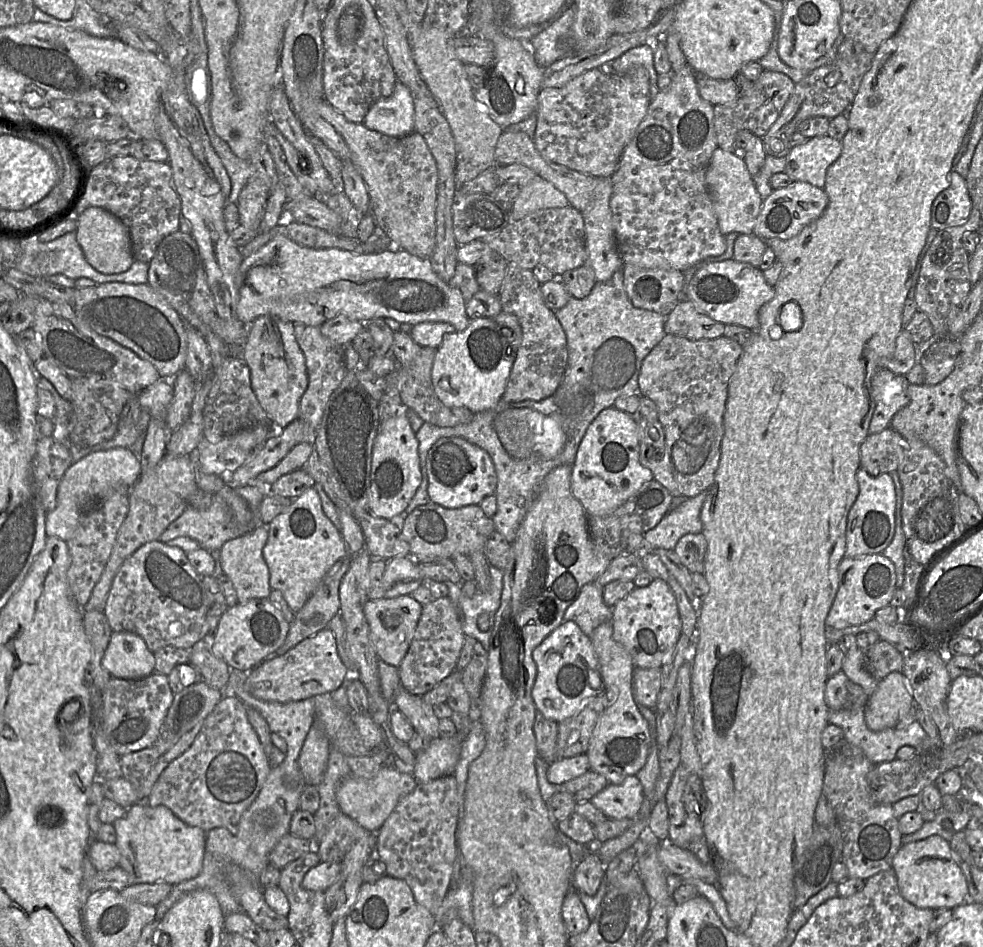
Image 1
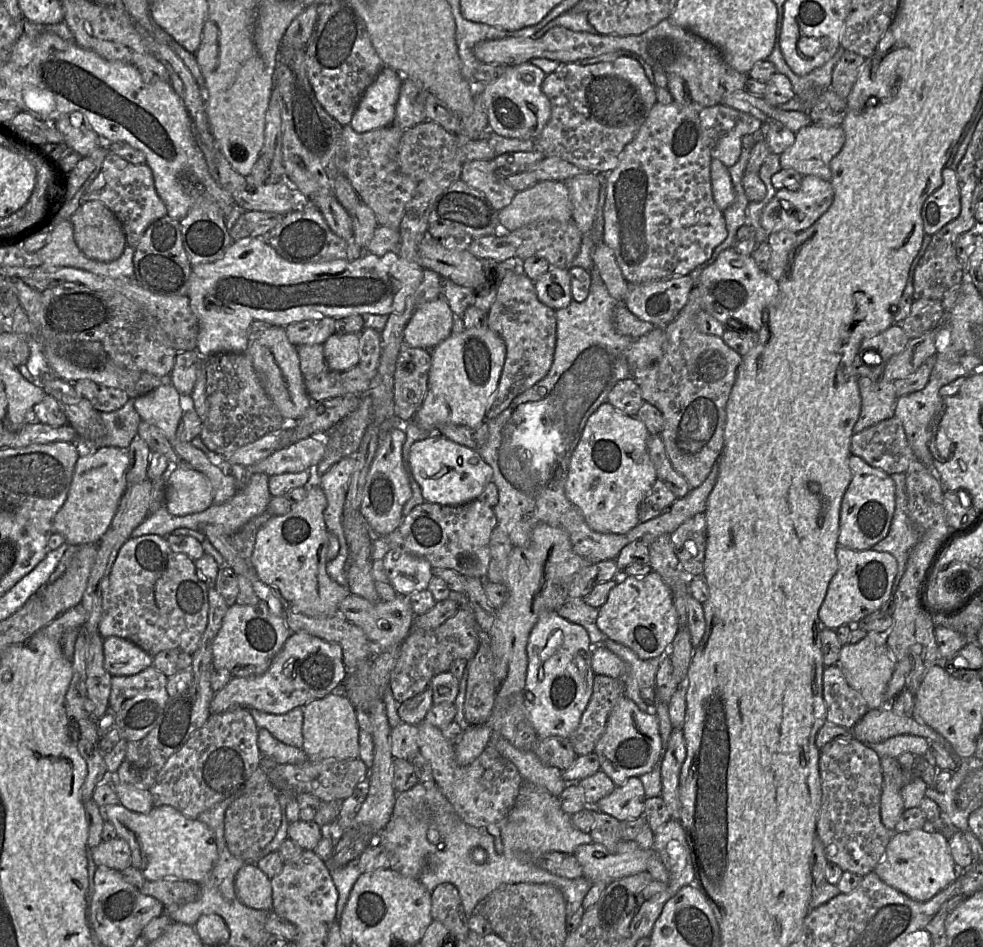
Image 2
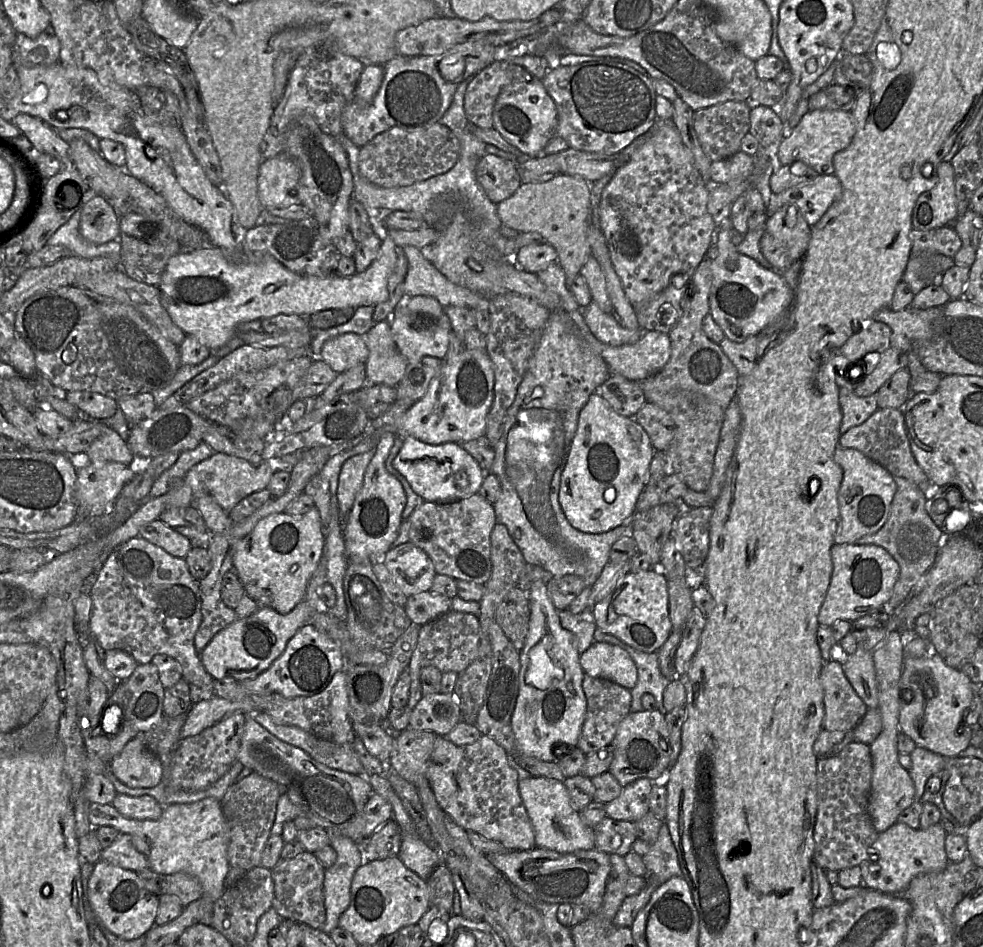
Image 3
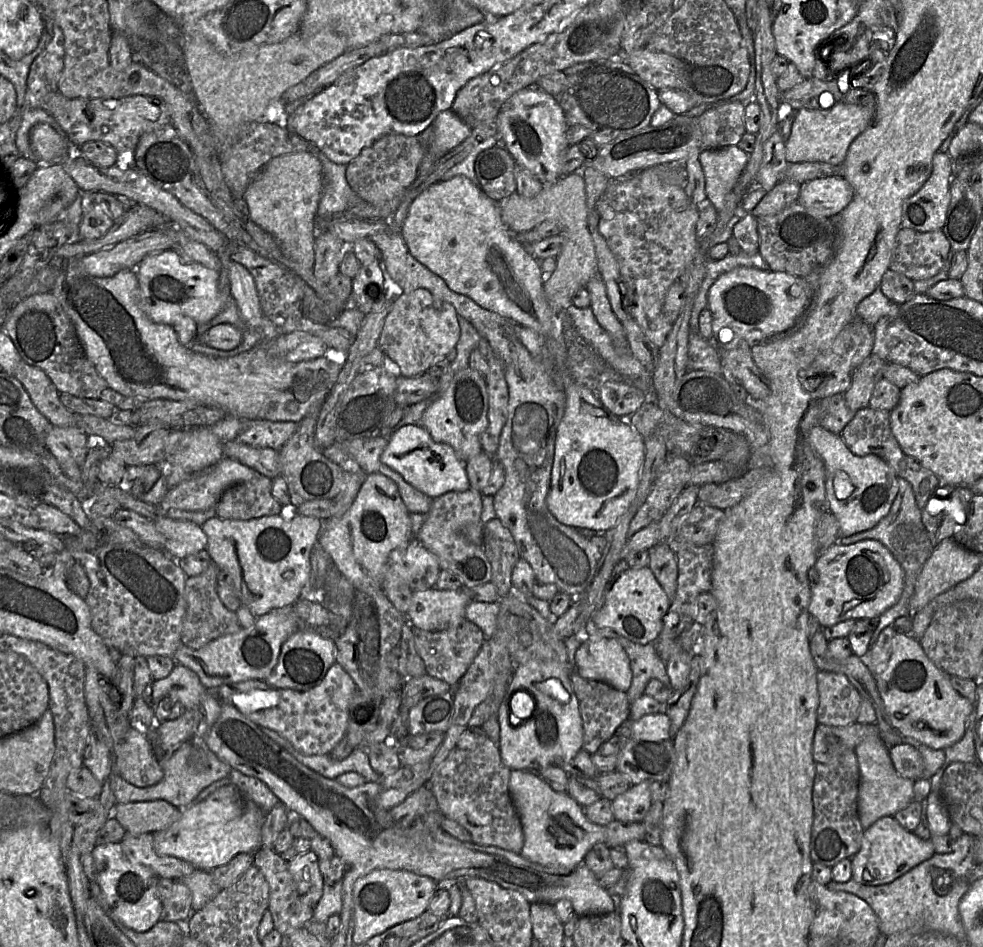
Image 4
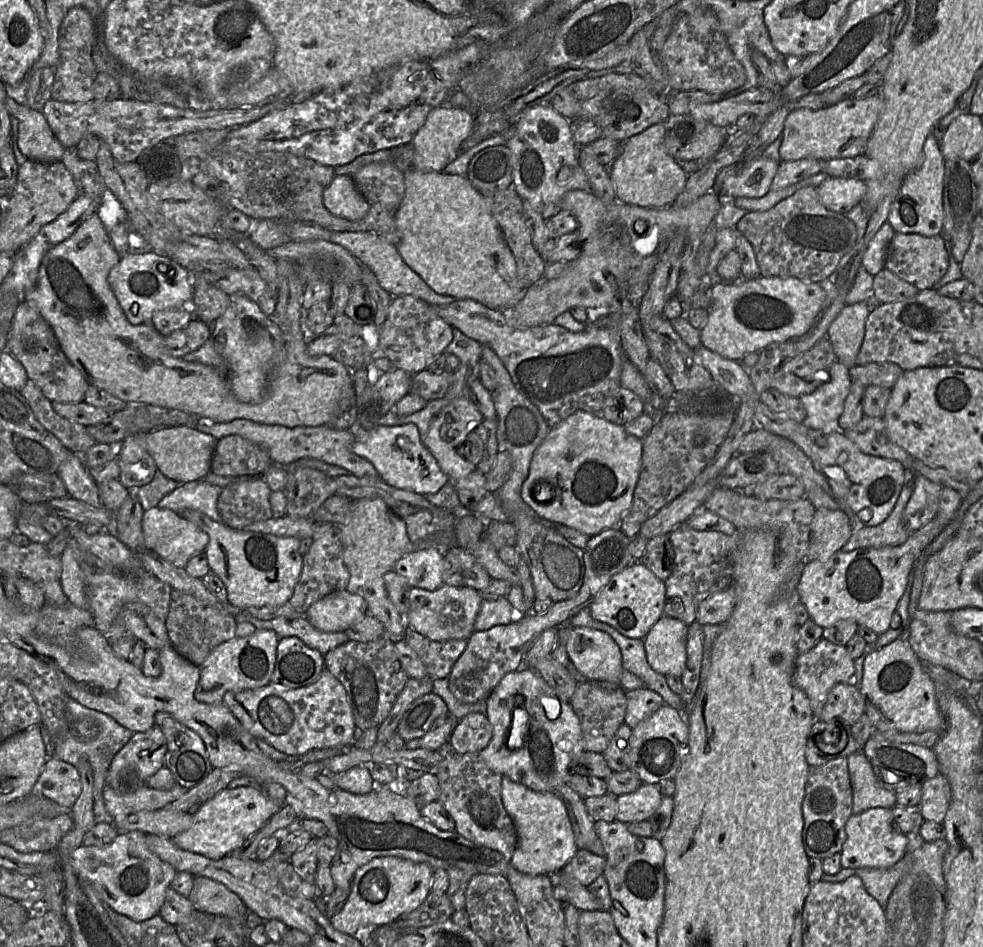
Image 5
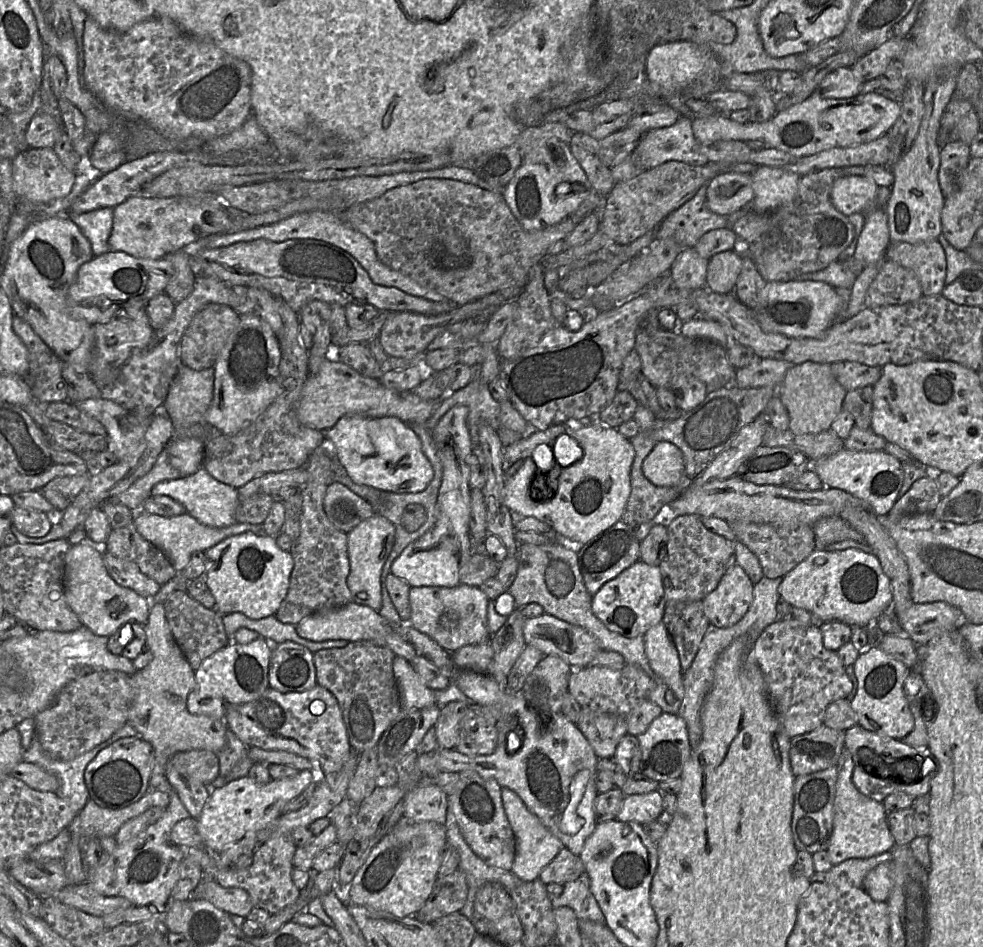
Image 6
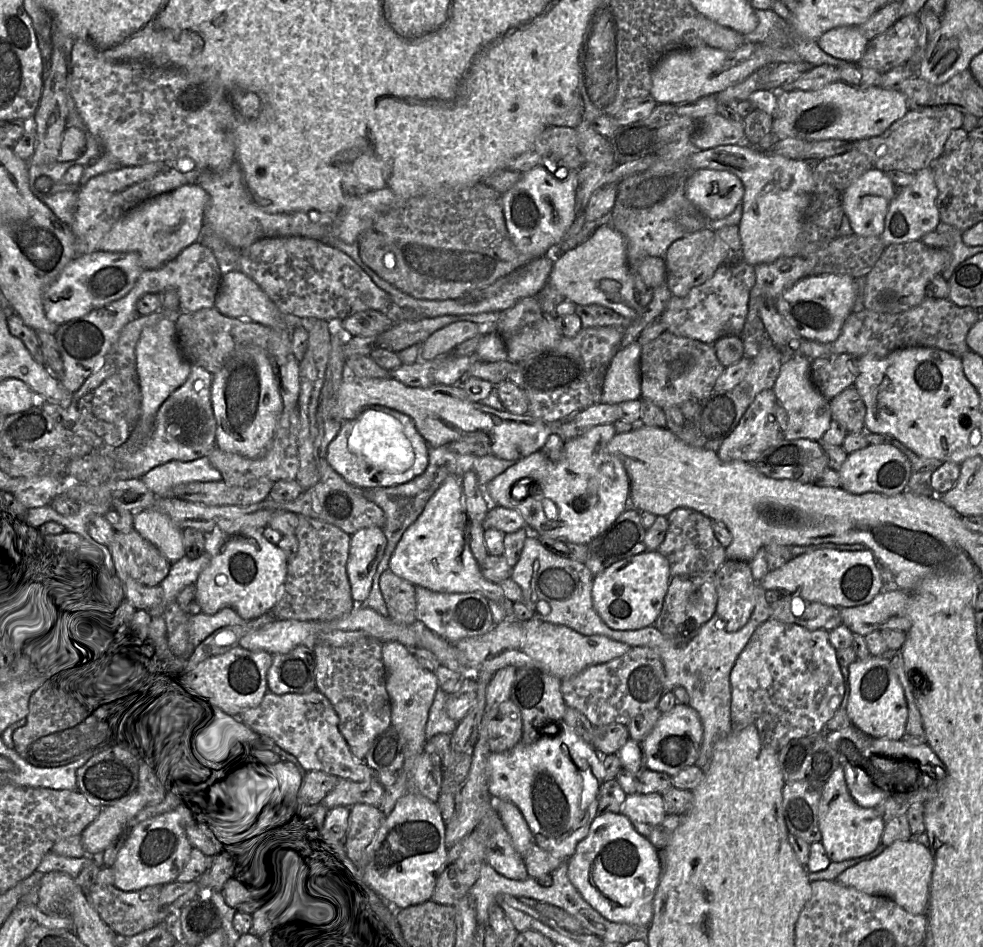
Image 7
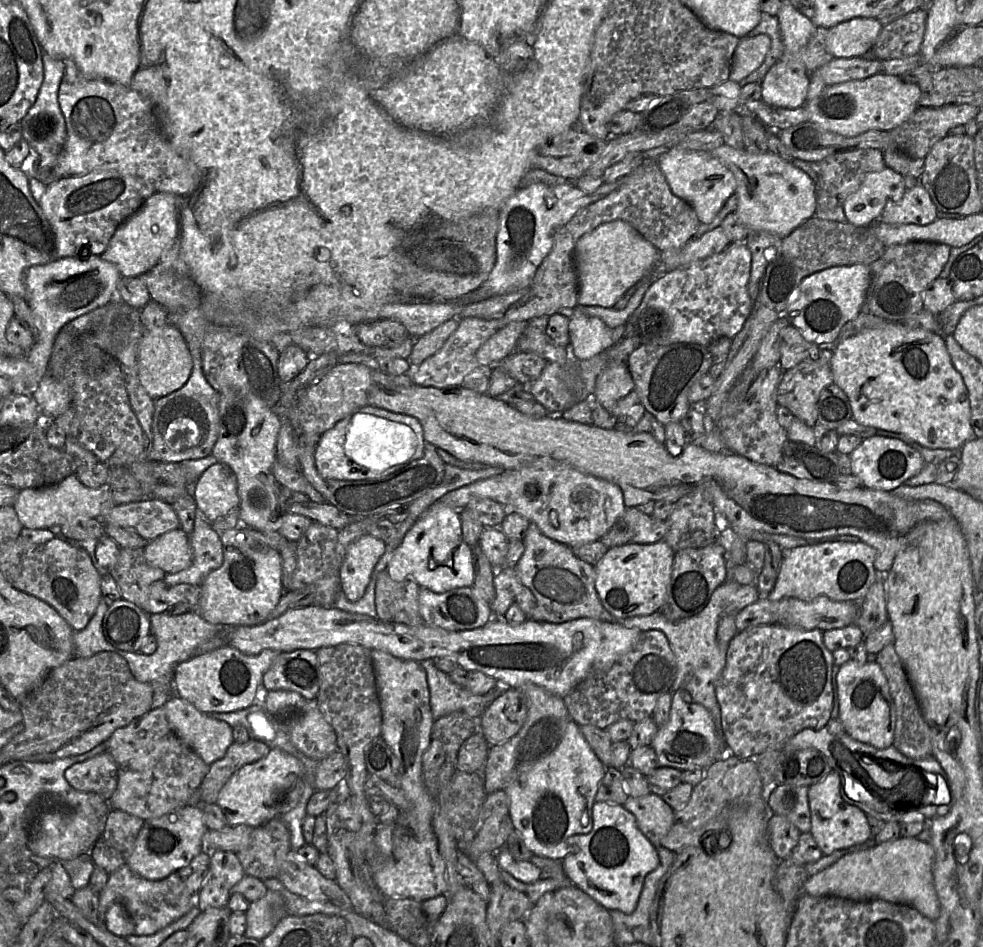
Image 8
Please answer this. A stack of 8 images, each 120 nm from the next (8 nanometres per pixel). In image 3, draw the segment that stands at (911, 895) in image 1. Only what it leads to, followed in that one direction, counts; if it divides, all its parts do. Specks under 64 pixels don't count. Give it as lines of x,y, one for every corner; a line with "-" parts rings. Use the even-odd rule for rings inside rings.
896,822
878,835
870,857
860,864
862,886
886,894
902,894
915,876
944,870
951,863
945,852
946,835
941,823
927,829
913,829

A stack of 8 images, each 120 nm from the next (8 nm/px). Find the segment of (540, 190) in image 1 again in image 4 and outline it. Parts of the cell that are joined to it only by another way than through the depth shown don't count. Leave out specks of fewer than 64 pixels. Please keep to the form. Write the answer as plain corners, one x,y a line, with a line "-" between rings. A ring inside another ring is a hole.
572,173
560,178
551,185
543,186
535,197
524,197
517,193
499,201
502,219
514,233
533,230
545,220
556,221
561,226
564,246
558,256
557,267
550,277
545,279
543,289
552,311
567,310
572,298
582,287
586,287
591,278
599,274
595,245
589,231
586,200
586,185
580,173

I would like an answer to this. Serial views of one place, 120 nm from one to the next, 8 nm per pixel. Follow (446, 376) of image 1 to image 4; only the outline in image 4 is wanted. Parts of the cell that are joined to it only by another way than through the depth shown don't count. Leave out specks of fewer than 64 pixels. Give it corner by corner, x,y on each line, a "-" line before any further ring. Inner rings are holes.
468,367
453,377
446,390
424,412
421,426
435,442
450,445
466,463
482,451
480,437
489,424
488,410
486,377

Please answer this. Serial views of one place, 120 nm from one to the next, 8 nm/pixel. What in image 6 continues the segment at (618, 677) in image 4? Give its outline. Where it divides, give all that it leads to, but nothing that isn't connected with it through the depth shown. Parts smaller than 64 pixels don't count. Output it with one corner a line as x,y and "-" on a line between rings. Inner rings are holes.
546,613
538,617
527,618
523,633
526,645
537,648
545,656
555,655
560,657
573,669
582,669
589,666
601,650
597,639
591,633

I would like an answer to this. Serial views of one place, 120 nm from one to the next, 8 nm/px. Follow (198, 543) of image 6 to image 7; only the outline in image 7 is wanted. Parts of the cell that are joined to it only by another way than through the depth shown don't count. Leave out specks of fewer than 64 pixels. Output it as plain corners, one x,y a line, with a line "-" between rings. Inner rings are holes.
150,509
133,514
134,530
155,546
171,565
186,556
182,531
167,515

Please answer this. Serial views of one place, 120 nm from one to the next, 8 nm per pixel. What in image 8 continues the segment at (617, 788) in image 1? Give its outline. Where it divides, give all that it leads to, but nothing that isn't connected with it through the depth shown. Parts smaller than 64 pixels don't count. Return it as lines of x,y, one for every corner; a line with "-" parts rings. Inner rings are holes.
651,792
638,798
628,797
623,806
633,814
638,828
652,845
662,847
661,841
674,821
674,810
662,797

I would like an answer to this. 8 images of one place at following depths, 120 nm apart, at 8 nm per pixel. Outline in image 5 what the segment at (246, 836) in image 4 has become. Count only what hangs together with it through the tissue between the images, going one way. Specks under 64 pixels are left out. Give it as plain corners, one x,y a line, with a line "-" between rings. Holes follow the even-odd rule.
252,787
225,788
192,815
192,825
188,830
171,840
183,850
217,860
237,852
280,808
267,795

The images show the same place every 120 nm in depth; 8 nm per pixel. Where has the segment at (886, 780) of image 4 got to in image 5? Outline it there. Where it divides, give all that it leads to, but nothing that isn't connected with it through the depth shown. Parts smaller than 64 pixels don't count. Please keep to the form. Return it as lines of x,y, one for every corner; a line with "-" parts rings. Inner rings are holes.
862,750
848,756
848,770
853,790
853,813
860,814
871,808
896,806
895,790
887,789
875,773

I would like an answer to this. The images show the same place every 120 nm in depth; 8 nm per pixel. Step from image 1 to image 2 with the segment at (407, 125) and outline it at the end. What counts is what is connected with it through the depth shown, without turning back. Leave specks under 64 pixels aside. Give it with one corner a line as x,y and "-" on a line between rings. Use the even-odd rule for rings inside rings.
384,67
359,101
349,125
358,133
392,125
403,75

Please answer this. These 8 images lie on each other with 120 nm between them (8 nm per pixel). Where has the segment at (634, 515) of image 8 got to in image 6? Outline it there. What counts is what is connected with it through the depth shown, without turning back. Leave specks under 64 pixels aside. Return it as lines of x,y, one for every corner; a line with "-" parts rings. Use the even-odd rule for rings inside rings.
622,520
583,545
578,552
578,562
587,591
593,597
608,581
617,577
626,568
640,560
640,541
636,538
635,529
625,524

